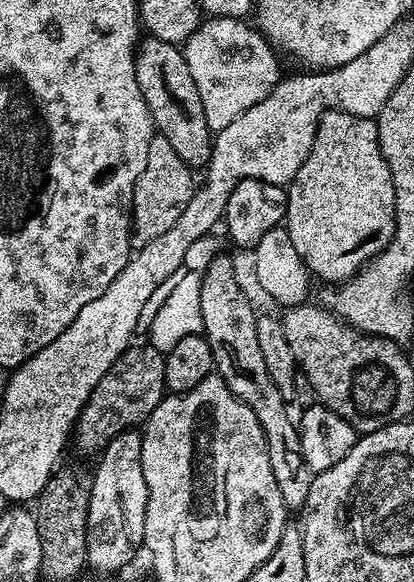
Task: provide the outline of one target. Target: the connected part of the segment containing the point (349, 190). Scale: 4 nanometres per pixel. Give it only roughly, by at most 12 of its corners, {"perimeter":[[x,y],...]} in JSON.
{"perimeter":[[325,111],[286,192],[309,274],[357,275],[392,241],[377,122]]}

